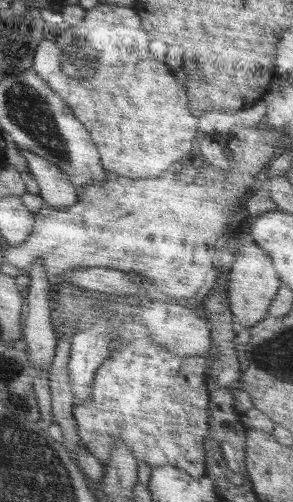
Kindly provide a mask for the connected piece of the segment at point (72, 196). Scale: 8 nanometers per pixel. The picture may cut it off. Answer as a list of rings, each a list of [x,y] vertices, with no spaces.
[[[22,149],[20,154],[24,154],[24,159],[29,165],[28,168],[31,170],[35,182],[38,182],[40,188],[38,195],[46,204],[56,209],[62,209],[78,202],[78,192],[70,181],[72,178],[66,174],[64,169],[60,169],[56,164],[36,156],[26,149]]]

